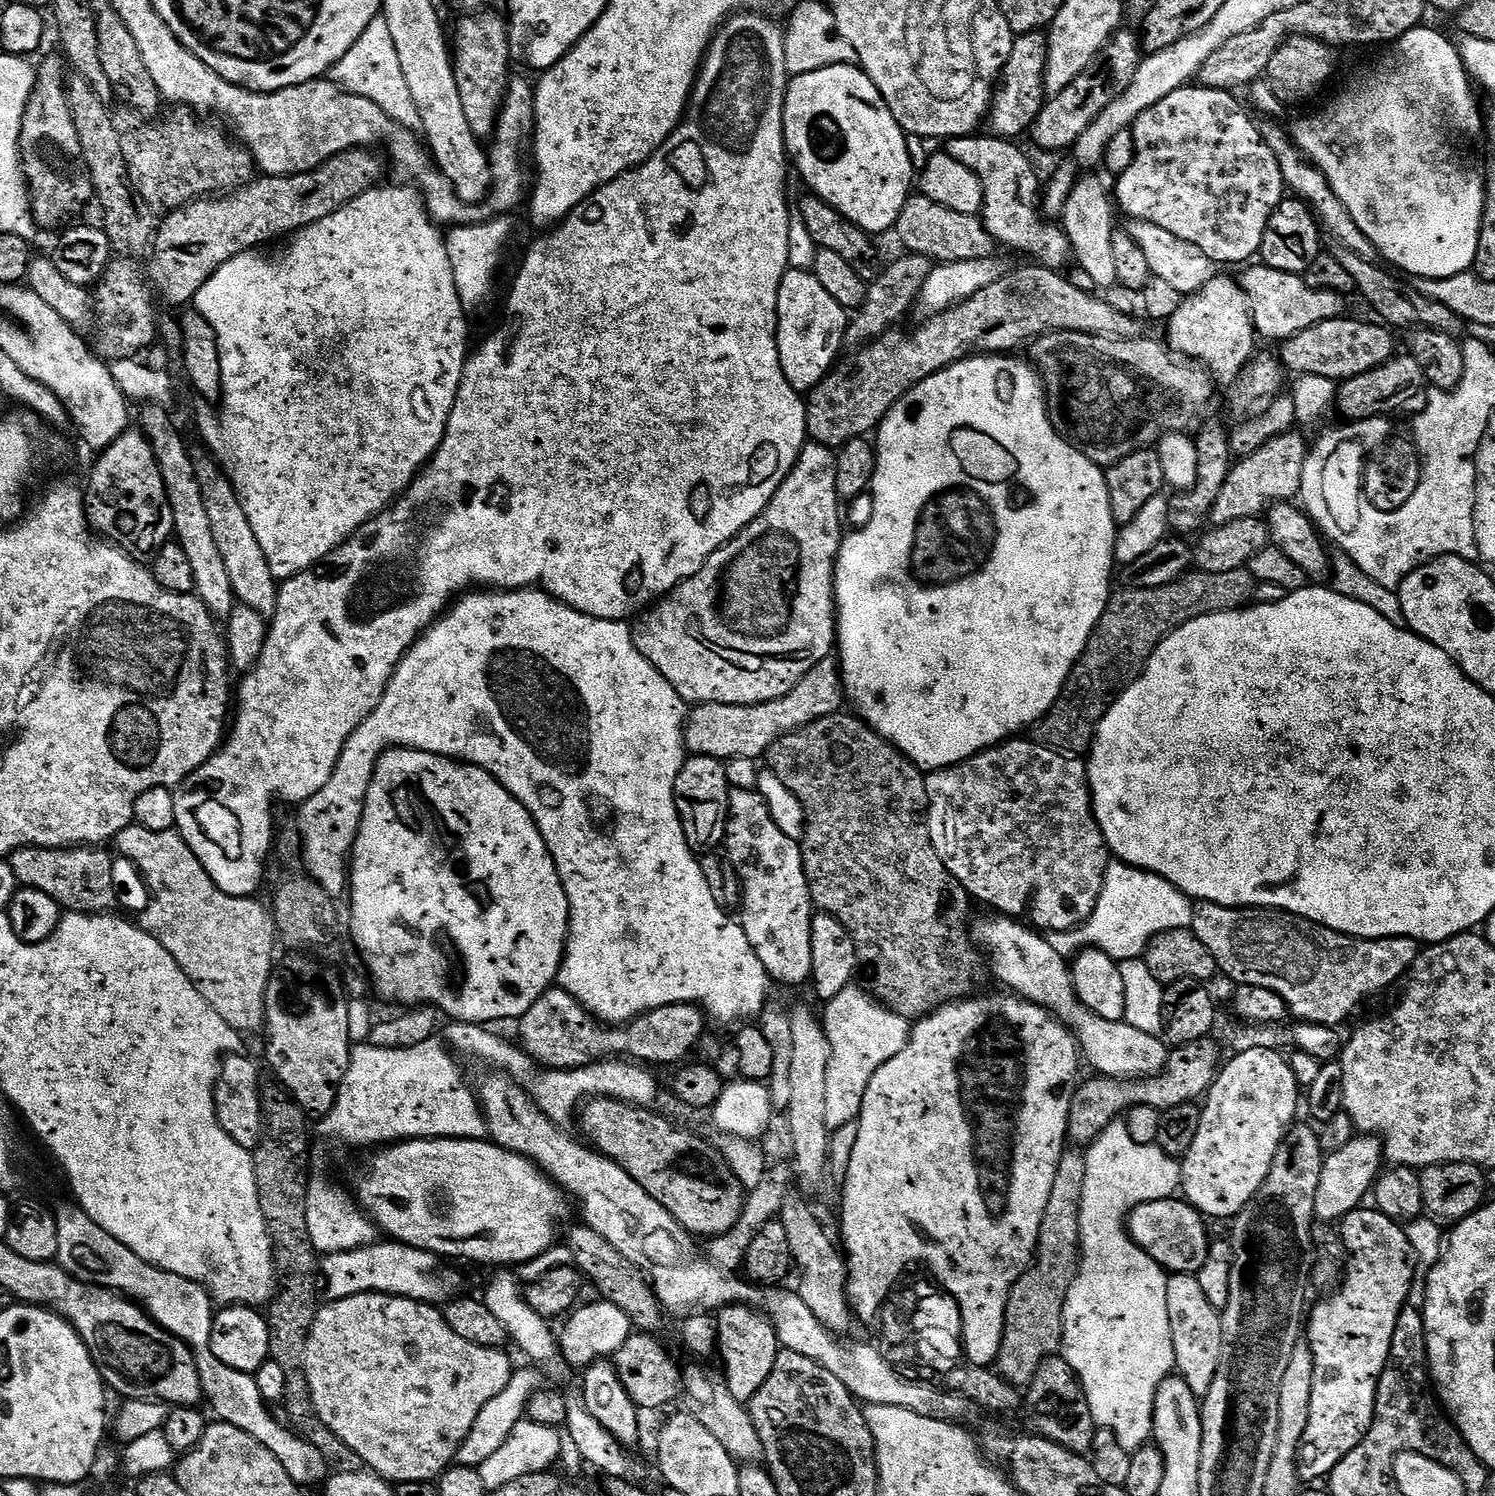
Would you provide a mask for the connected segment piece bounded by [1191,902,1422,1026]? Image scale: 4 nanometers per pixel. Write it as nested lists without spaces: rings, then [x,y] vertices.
[[[1200,902],[1192,914],[1191,930],[1202,946],[1214,954],[1214,962],[1221,973],[1225,972],[1230,979],[1236,980],[1237,985],[1266,986],[1266,990],[1274,990],[1286,1002],[1289,1013],[1306,1024],[1340,1026],[1367,996],[1390,987],[1396,979],[1399,981],[1422,951],[1417,941],[1405,936],[1360,940],[1310,922],[1305,916],[1274,908],[1227,908]]]

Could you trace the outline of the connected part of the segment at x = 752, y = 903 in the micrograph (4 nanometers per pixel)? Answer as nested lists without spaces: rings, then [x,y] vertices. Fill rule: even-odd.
[[[732,788],[728,794],[728,830],[723,847],[728,848],[728,860],[740,875],[744,909],[738,915],[738,923],[754,954],[758,954],[758,962],[762,962],[773,981],[807,985],[812,978],[810,930],[814,905],[801,845],[778,830],[759,792]]]

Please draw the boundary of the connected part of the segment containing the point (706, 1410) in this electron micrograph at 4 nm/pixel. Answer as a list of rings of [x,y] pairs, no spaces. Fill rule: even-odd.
[[[703,1363],[684,1364],[682,1368],[682,1401],[684,1400],[683,1411],[693,1416],[718,1442],[722,1442],[723,1448],[732,1455],[732,1459],[752,1466],[763,1461],[764,1451],[762,1450],[762,1438],[758,1438],[758,1430],[752,1421],[751,1411],[734,1394],[730,1394],[730,1386],[724,1380],[723,1371],[711,1372],[703,1368]]]

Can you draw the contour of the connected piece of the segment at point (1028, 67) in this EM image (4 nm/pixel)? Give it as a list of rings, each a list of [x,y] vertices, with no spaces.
[[[1043,31],[1022,32],[1013,39],[1010,58],[992,93],[992,107],[986,117],[991,131],[1001,138],[1020,138],[1031,129],[1032,123],[1044,109],[1044,66],[1048,57],[1048,38]]]

